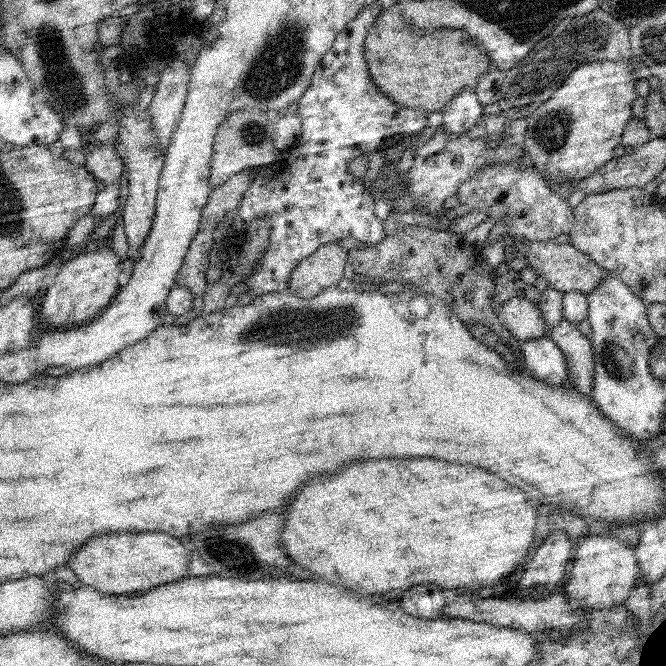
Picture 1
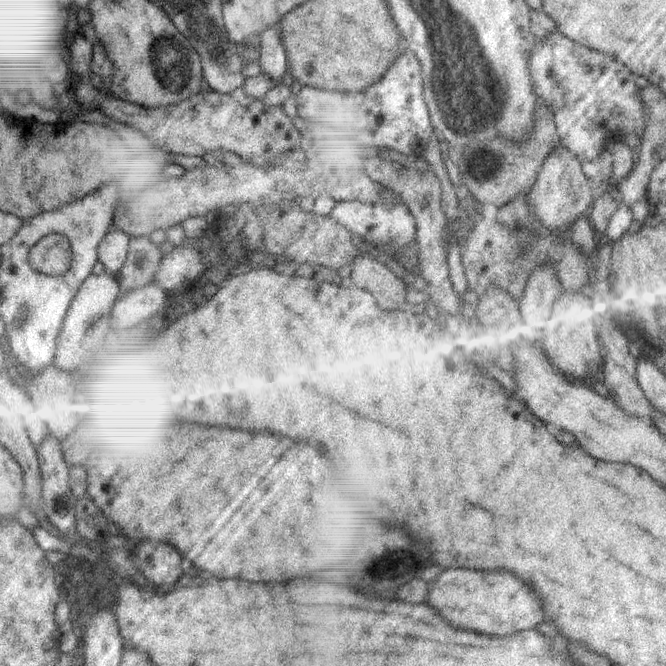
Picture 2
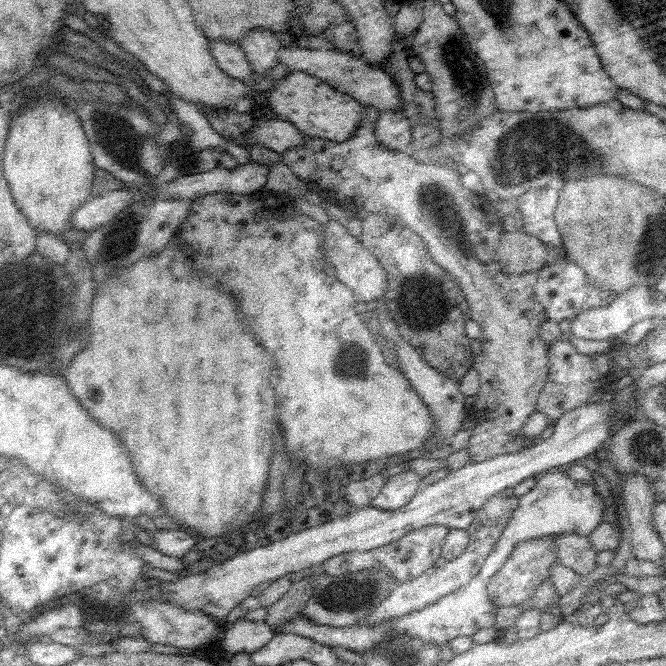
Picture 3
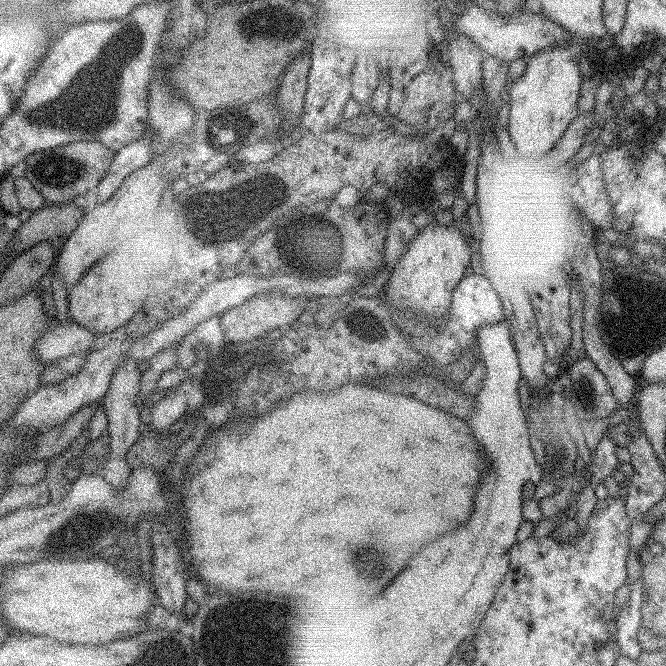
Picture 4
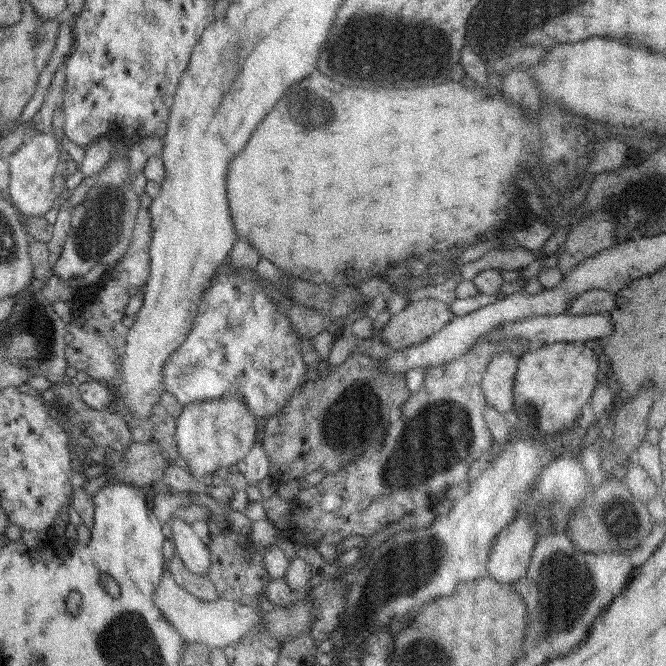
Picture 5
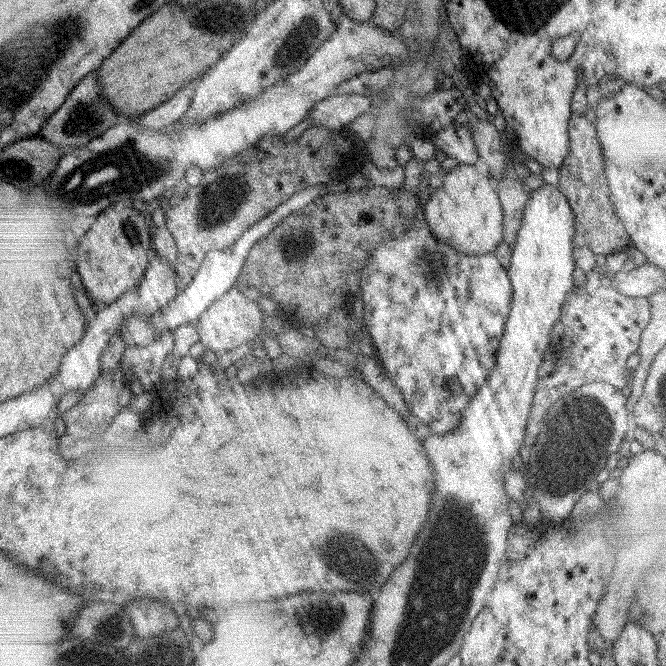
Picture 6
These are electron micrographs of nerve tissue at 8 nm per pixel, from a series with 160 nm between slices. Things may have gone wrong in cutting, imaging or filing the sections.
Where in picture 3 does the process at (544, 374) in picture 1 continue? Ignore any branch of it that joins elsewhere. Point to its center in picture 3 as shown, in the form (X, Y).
(400, 489)

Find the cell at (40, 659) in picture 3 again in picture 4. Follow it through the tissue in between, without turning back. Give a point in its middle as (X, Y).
(626, 641)

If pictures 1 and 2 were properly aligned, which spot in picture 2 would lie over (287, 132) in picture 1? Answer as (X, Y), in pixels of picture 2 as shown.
(435, 149)

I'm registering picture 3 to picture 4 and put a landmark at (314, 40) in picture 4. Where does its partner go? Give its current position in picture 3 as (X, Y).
(629, 269)

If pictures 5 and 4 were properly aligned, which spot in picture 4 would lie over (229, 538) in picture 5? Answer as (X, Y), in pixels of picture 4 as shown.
(432, 124)

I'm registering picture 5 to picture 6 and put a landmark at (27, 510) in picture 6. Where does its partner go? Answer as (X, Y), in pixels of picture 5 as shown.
(642, 169)

